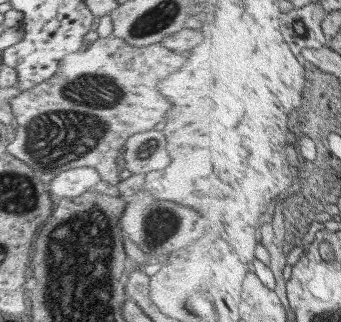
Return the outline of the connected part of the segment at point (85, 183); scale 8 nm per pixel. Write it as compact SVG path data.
M79 167L57 173L46 190L54 200L78 197L92 190L100 176L93 167Z

